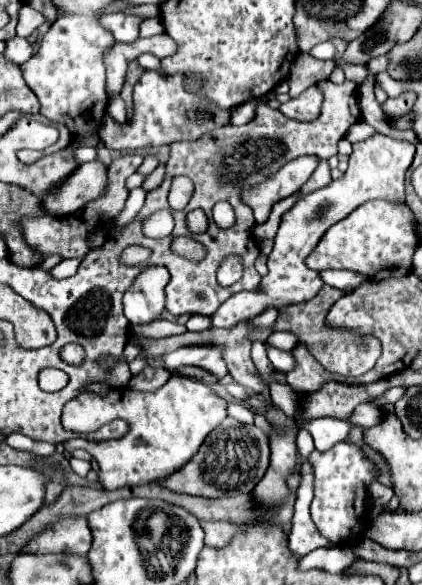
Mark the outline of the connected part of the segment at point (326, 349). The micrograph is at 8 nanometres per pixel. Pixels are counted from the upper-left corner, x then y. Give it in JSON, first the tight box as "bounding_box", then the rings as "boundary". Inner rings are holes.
{"bounding_box":[274,285,380,377],"boundary":[[[324,285],[320,289],[320,293],[306,301],[306,303],[300,303],[300,305],[290,305],[290,307],[284,307],[280,313],[278,313],[278,319],[274,324],[274,331],[294,331],[298,335],[300,341],[304,341],[304,345],[308,345],[312,349],[312,355],[320,361],[320,365],[330,371],[330,373],[338,373],[338,375],[352,375],[352,377],[358,377],[358,375],[364,375],[366,371],[370,371],[376,363],[376,359],[380,357],[380,341],[376,341],[376,337],[360,337],[356,333],[340,333],[336,329],[328,329],[324,325],[324,319],[326,319],[326,313],[328,309],[344,295],[344,291],[340,289],[334,289],[334,287],[328,287]]]}

